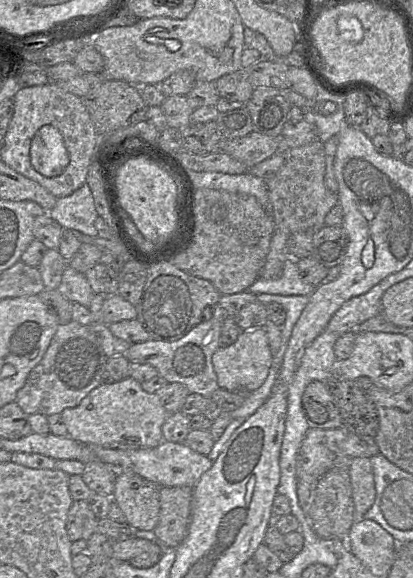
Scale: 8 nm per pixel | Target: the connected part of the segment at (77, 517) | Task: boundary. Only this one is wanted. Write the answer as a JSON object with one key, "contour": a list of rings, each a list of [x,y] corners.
{"contour":[[[73,501],[66,520],[66,531],[70,541],[88,540],[95,533],[97,522],[98,519],[87,501]]]}

